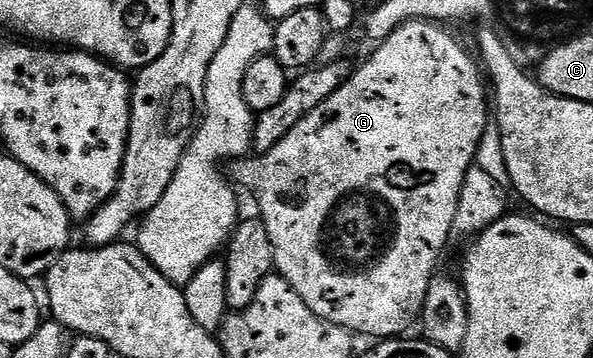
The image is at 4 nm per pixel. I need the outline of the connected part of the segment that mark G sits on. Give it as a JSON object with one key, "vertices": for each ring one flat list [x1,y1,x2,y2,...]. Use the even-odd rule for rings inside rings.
{"vertices":[[431,21,408,22,396,28,387,39,373,47,374,55,359,70,357,67,339,90,324,100,324,104,308,112,308,116,304,116,304,120,300,120,300,124,296,124,296,128,292,128,292,132,288,132,288,136,276,144,276,148,266,154,243,156,231,161,228,166,229,177,239,187,247,186,258,201,257,213,268,228,268,240,272,240,274,270,284,280,288,280,296,292,300,292,304,304,308,304,316,316,332,324,340,324,355,336,367,334,374,338,370,340,396,338,405,335,409,331,406,329,419,321,424,296,428,296,430,282,439,269,438,261,446,250,446,241,451,241,454,233,456,208,466,173,475,165,478,145,486,134,486,121,492,118,492,110,488,105,488,86,479,63,475,59,474,63,469,52,446,30,445,25]]}

